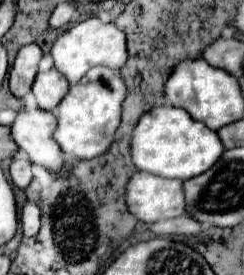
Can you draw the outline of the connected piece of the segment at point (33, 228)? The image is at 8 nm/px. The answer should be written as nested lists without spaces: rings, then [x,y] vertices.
[[[25,203],[23,211],[21,211],[21,227],[23,227],[23,235],[25,237],[33,237],[39,233],[39,225],[41,225],[41,211],[35,203]]]

